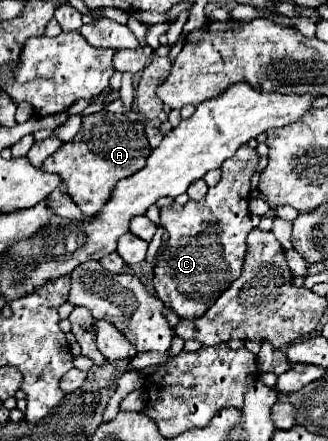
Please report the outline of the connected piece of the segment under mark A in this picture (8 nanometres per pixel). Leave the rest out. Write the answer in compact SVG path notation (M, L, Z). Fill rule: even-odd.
M96 112L84 116L78 134L50 154L42 168L50 174L58 174L62 182L66 182L68 194L82 214L96 216L98 210L108 202L114 186L122 178L144 168L148 154L150 144L146 140L142 122L130 122L124 114Z

